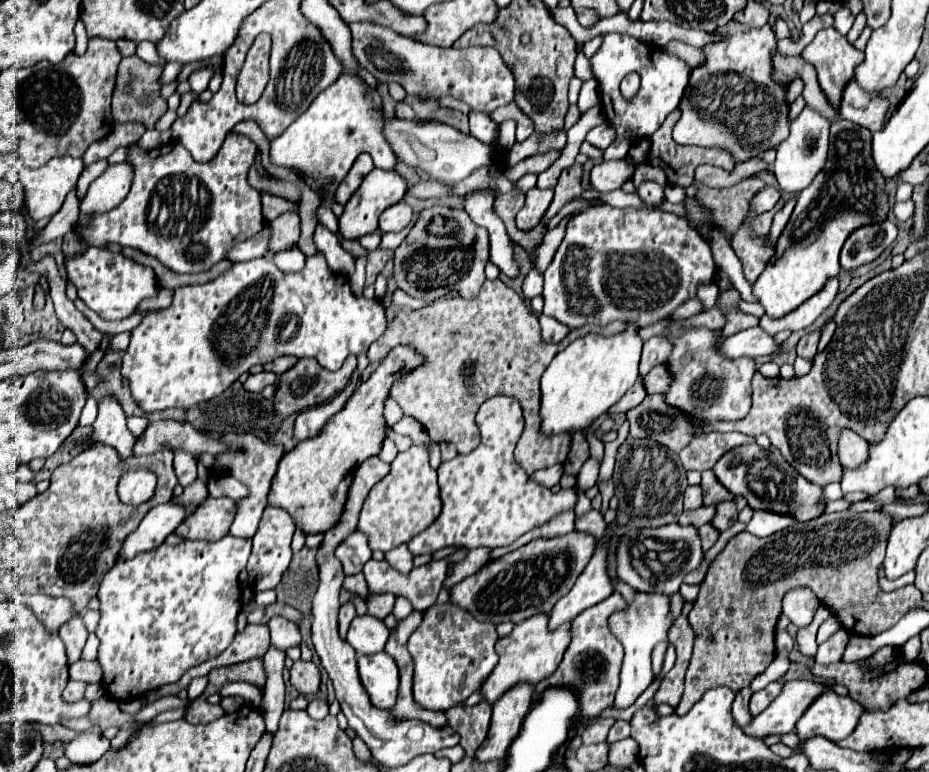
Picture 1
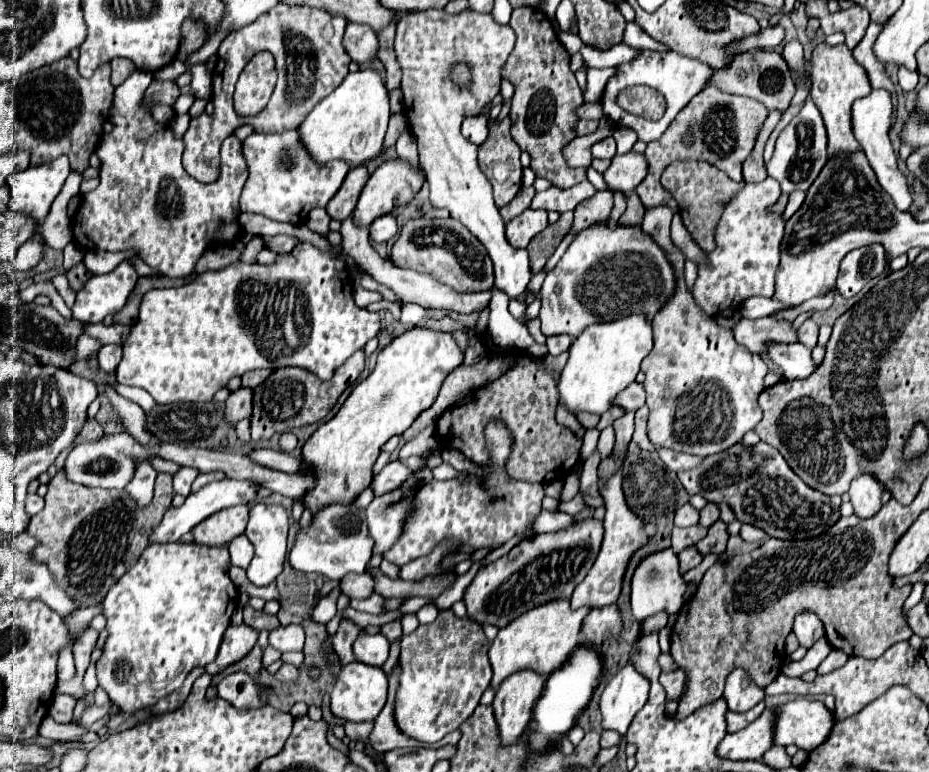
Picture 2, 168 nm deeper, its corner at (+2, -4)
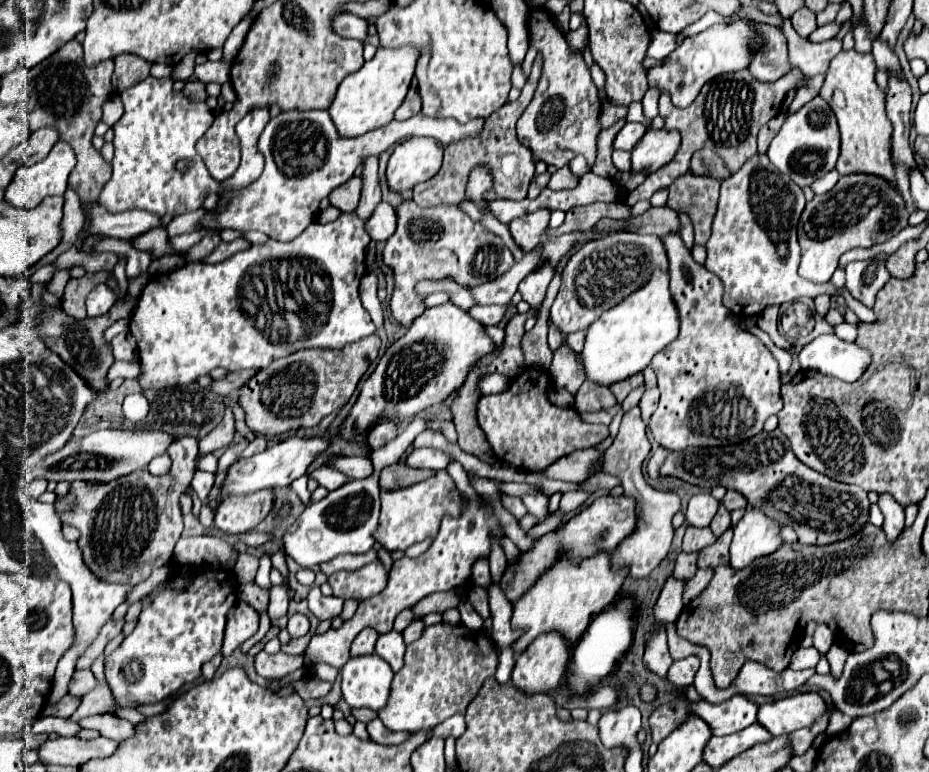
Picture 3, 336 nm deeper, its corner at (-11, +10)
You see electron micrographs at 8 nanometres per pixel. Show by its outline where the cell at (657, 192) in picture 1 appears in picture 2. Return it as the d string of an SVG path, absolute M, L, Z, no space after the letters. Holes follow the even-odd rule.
M667 206L645 210L641 228L655 236L671 252L671 264L679 272L679 292L675 300L657 312L653 326L653 350L643 360L645 390L649 406L649 438L659 448L671 448L695 456L711 456L739 442L761 420L757 396L763 390L767 364L759 354L751 354L737 344L733 332L719 326L695 302L683 280L683 252L669 238L673 212Z

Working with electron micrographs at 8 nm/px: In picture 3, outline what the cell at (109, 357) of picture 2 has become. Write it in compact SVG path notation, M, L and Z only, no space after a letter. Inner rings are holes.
M122 332L112 340L116 360L132 360L136 356L136 342L130 332Z

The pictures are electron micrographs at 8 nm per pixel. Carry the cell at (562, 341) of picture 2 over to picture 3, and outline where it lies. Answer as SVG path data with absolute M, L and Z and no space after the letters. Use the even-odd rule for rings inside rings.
M572 332L566 336L566 342L570 348L574 348L574 352L582 352L584 338L586 338L586 332Z

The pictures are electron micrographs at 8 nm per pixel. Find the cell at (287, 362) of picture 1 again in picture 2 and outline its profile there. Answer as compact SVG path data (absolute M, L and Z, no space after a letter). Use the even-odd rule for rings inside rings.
M253 370L253 372L247 372L247 374L243 376L243 386L255 388L255 386L263 384L263 382L271 376L271 372L273 372L273 370Z

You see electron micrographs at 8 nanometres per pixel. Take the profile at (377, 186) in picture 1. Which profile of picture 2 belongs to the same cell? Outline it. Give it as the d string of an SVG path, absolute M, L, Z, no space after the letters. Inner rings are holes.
M391 160L391 162L383 162L373 174L371 178L367 180L359 200L357 200L357 206L353 210L353 220L357 226L371 226L371 222L387 212L393 212L395 206L401 206L401 204L409 204L417 192L421 190L423 186L423 180L425 176L419 174L417 170L413 170L407 162L403 160Z

